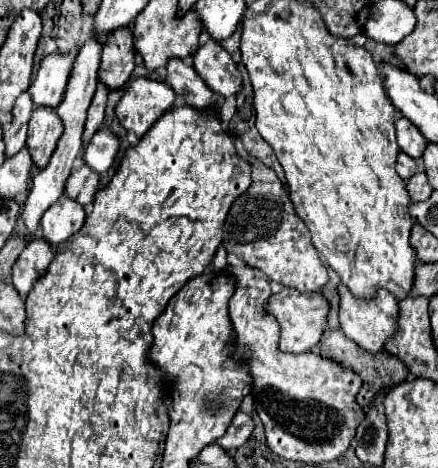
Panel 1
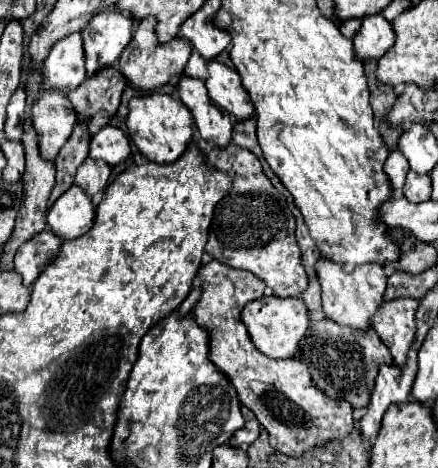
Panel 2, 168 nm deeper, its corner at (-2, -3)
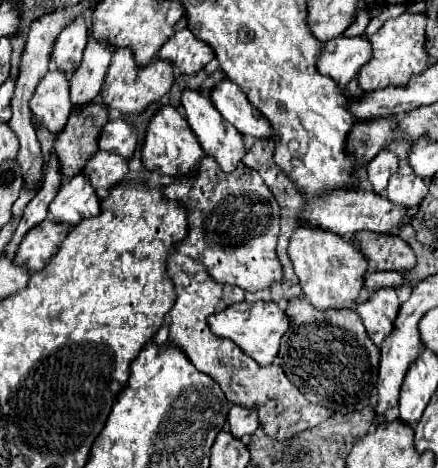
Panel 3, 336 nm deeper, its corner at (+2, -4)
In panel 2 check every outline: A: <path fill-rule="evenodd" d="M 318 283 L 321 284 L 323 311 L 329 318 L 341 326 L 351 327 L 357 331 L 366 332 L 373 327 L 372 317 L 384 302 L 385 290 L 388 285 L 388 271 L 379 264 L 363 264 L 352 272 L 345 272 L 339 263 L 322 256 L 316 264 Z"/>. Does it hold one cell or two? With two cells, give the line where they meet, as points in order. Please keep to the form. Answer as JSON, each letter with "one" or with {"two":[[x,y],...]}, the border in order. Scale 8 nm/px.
{"A":"one"}

